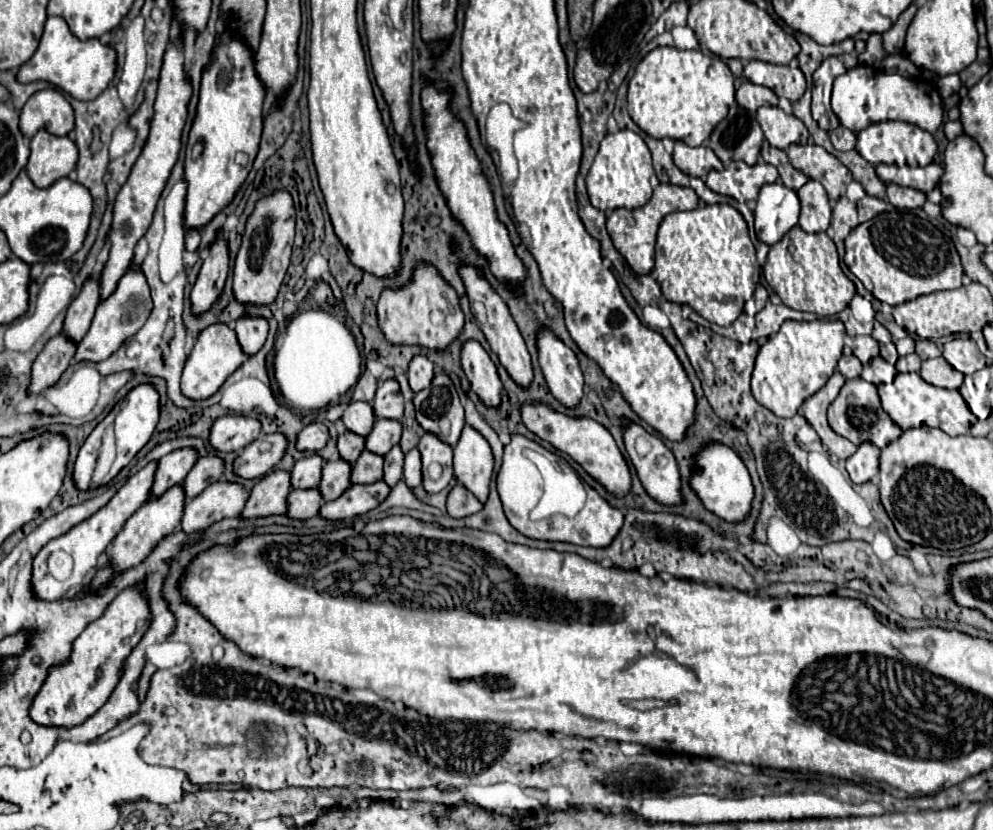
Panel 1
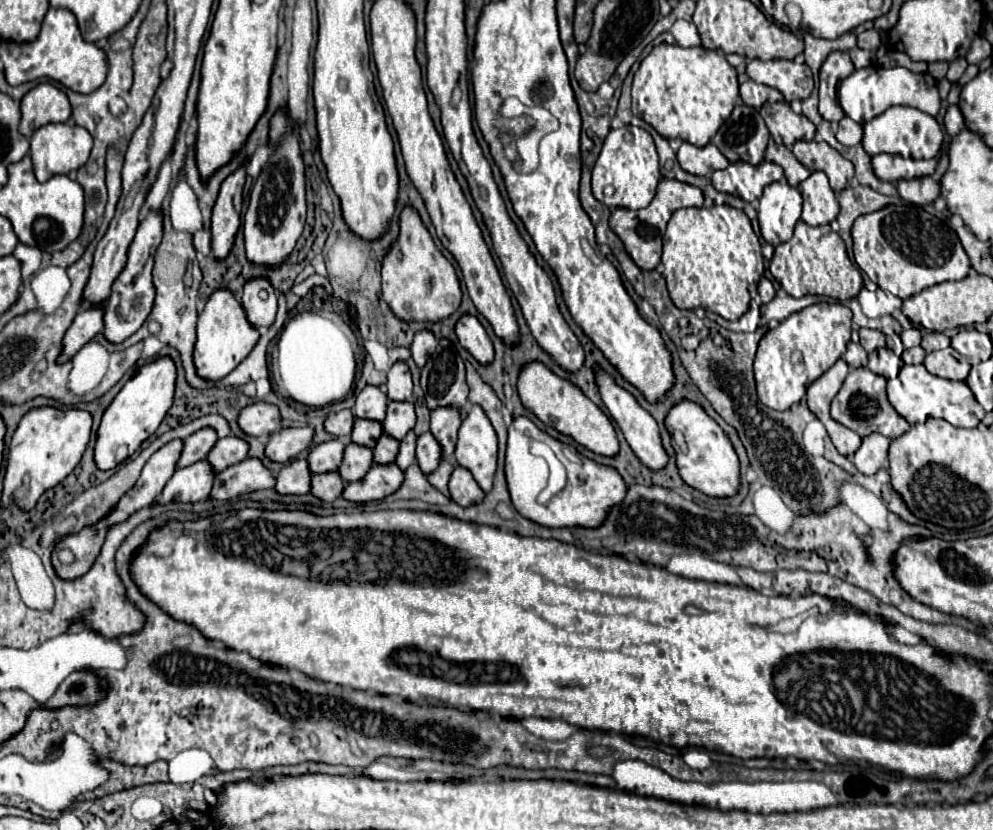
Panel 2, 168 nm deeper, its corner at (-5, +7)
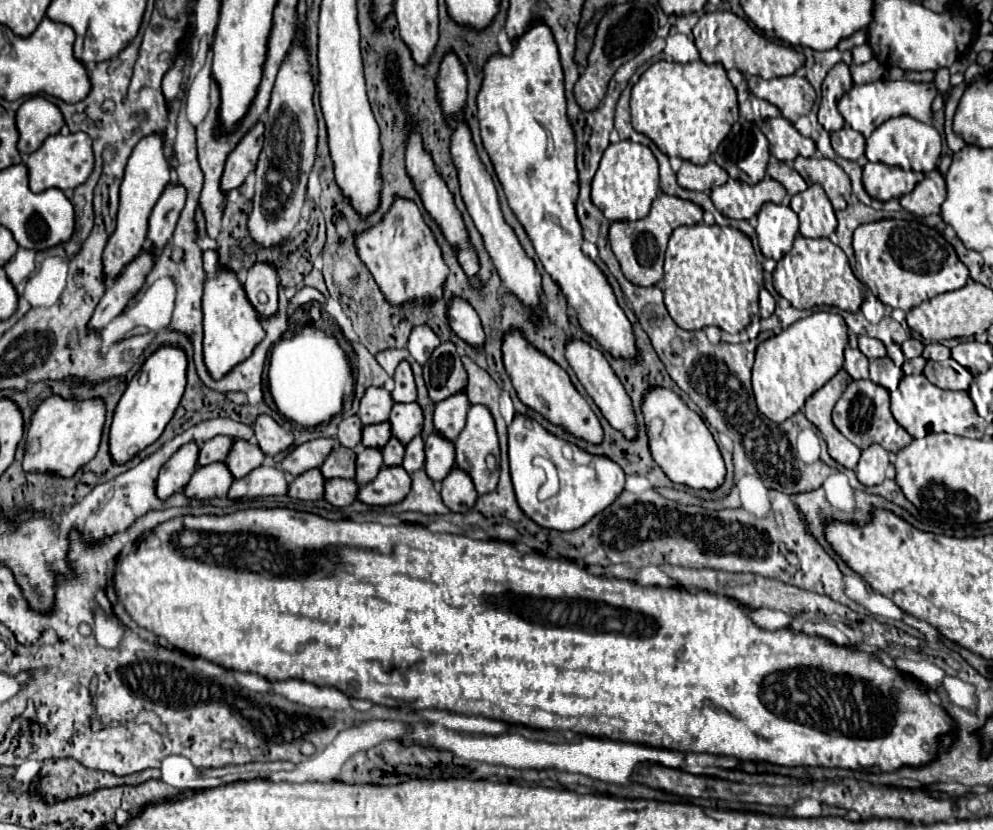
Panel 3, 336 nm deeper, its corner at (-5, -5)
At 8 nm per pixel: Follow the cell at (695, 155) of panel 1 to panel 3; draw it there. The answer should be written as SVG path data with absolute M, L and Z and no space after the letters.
M685 160L681 170L677 172L677 182L681 188L701 190L701 192L707 192L713 186L725 184L727 178L729 178L727 172L721 166L717 166L715 162L707 162L703 166L697 166L697 164Z

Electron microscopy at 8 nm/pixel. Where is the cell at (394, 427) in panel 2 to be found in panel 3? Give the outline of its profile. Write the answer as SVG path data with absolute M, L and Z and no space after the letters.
M417 402L411 404L395 404L389 416L391 436L395 436L401 444L409 444L415 436L421 434L423 412Z

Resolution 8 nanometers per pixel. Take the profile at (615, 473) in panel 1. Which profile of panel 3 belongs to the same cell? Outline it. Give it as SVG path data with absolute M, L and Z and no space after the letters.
M511 330L503 340L503 362L511 384L525 406L543 414L543 418L547 418L551 424L563 426L571 436L579 440L585 440L595 446L603 442L603 428L597 416L589 408L587 400L575 390L567 372L559 364L543 356L539 350L531 348L531 344L527 344L527 340L523 340L523 336L515 330Z

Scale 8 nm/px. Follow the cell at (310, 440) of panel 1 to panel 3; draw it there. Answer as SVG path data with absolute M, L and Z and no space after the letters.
M357 416L343 418L339 424L339 444L345 448L355 448L361 442L361 420Z

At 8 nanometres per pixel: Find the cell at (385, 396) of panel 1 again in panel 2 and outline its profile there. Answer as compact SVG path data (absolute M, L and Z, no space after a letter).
M395 362L387 374L387 396L389 400L411 400L413 382L405 362Z

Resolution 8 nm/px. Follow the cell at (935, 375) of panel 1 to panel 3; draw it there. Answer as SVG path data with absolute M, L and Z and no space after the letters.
M953 358L943 362L929 360L923 374L931 384L943 390L969 390L969 384L973 380L971 372L967 372L967 368L963 368L961 364L955 364Z

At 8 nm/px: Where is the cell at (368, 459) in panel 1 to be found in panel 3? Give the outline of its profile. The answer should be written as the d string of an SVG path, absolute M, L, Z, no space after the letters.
M391 438L387 442L387 446L381 450L381 454L383 454L383 464L385 466L401 466L403 454L405 454L405 446L399 444L399 440Z

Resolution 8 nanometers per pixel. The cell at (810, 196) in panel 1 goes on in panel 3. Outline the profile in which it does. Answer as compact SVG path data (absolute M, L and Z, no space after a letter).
M811 184L805 192L793 196L791 208L799 216L799 232L805 238L825 238L837 228L833 206L819 184Z

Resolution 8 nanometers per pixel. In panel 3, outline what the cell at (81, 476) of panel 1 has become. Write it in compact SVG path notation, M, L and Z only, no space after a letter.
M163 346L157 352L153 352L147 362L143 364L141 372L147 372L147 384L141 386L137 382L139 374L127 384L125 394L121 396L113 422L111 422L111 432L109 432L109 454L115 464L125 464L129 460L129 450L145 450L149 444L153 444L173 418L179 400L185 390L185 370L187 370L187 358L179 348L173 346Z

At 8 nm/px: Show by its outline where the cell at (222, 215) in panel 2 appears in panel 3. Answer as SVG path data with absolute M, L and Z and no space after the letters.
M259 122L239 144L237 148L229 154L225 162L225 172L221 178L221 192L229 194L231 190L237 190L249 172L255 170L257 156L263 146L263 124Z

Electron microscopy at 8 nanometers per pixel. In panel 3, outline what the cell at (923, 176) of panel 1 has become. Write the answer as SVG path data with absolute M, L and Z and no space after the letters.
M867 162L863 168L863 186L875 200L891 200L901 198L903 194L911 192L921 180L923 172L905 172L901 168L893 168L887 164L871 164Z

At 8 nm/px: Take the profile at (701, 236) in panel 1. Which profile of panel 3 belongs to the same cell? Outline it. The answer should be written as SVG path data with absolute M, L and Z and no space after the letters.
M679 226L669 238L664 256L664 303L683 330L717 326L729 334L739 334L759 311L759 291L763 269L755 258L751 240L729 226Z

